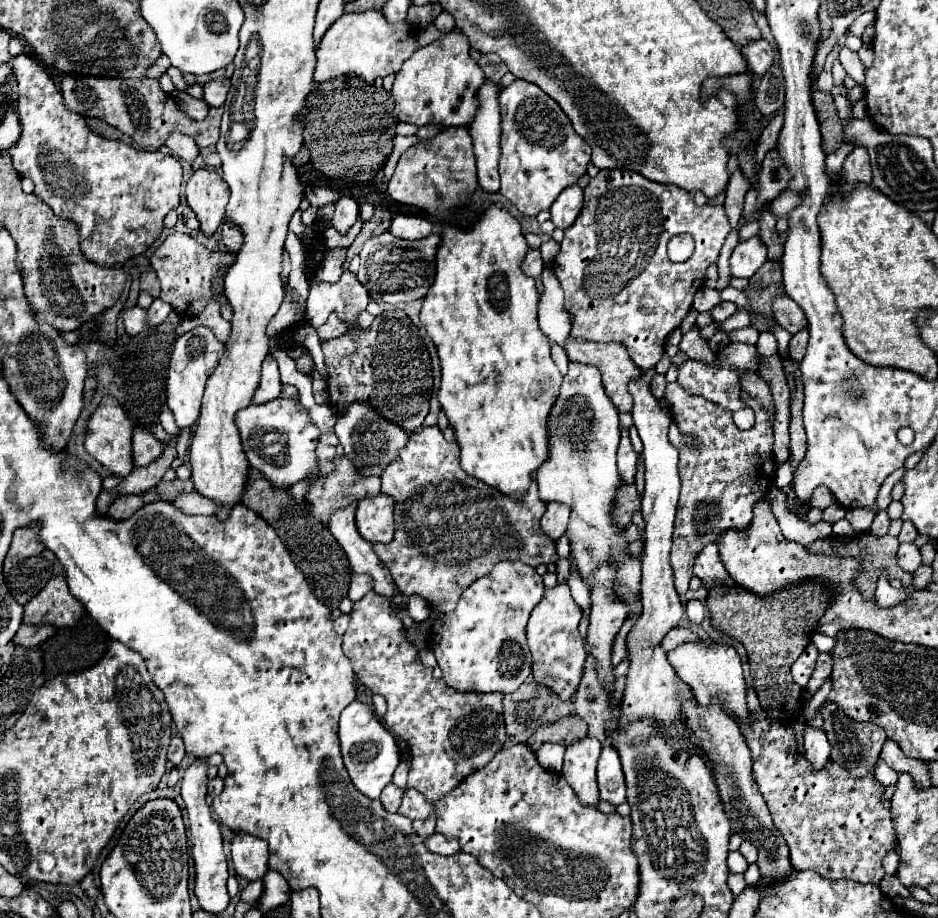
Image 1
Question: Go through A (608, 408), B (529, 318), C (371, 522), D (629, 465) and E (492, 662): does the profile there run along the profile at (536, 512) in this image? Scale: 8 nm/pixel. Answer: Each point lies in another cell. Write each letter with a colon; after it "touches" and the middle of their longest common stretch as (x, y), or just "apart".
A: touches (538, 492)
B: touches (486, 483)
C: touches (393, 519)
D: apart
E: touches (485, 575)

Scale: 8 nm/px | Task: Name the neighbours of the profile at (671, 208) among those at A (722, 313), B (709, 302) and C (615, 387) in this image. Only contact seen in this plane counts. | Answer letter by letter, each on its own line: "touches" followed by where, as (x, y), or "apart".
A: apart
B: touches (694, 295)
C: touches (610, 342)

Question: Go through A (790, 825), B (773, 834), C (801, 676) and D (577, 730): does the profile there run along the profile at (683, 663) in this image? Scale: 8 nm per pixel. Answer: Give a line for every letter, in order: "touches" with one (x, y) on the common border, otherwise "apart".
A: touches (746, 705)
B: touches (718, 704)
C: apart
D: apart

